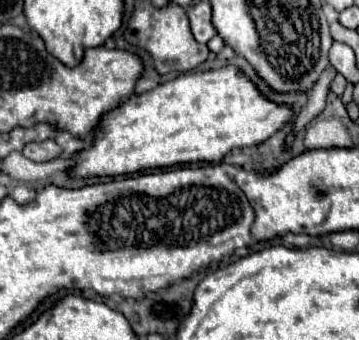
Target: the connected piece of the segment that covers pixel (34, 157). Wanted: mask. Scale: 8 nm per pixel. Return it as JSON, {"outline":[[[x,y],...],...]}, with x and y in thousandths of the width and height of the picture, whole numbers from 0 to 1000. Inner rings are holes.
{"outline":[[[123,412],[123,418],[84,418],[67,429],[61,453],[84,465],[89,476],[139,476],[173,453],[173,435],[150,412]]]}

